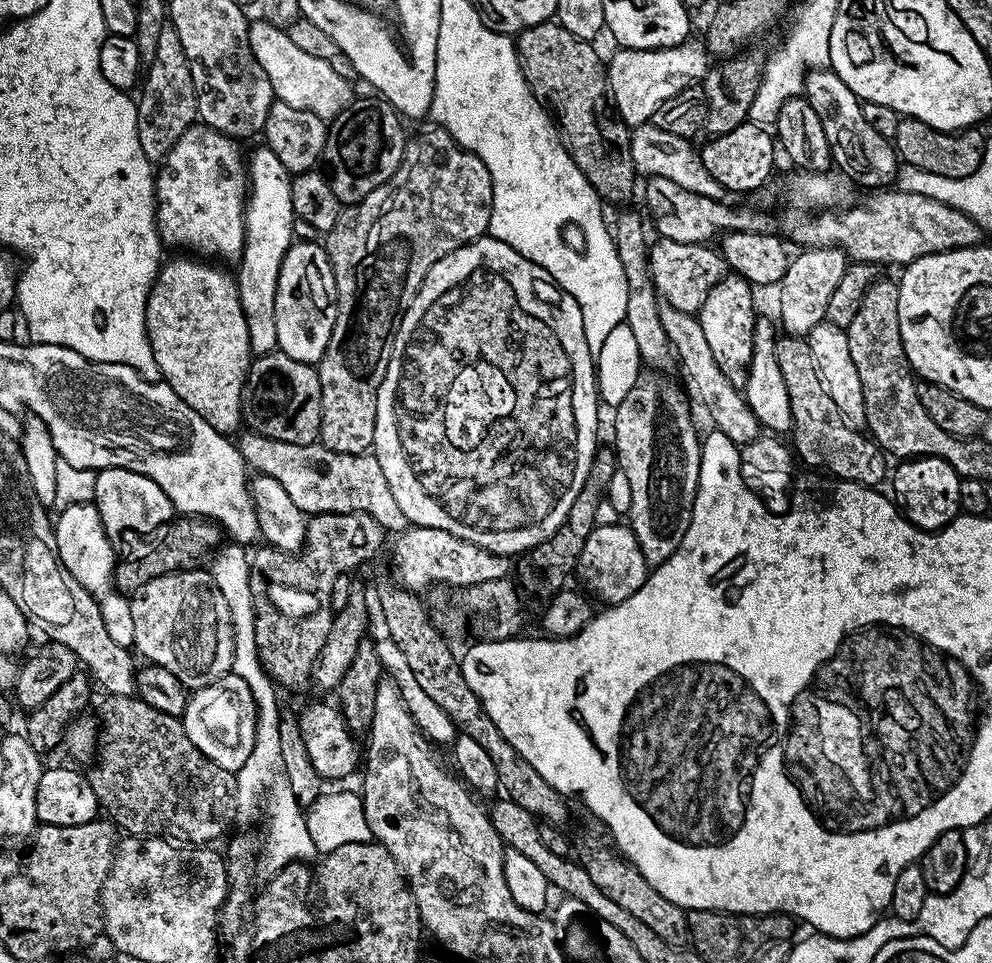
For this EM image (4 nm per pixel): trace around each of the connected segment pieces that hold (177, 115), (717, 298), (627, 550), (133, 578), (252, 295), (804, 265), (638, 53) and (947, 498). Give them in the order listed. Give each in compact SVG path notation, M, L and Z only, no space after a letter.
M165 22L162 26L162 34L158 34L158 46L150 57L149 64L152 65L149 68L147 65L146 75L143 77L144 93L138 96L138 138L144 157L160 162L170 154L185 130L198 120L190 62L186 58L186 50L182 50L182 42L178 42L178 30L174 30L171 22Z
M725 274L710 290L710 294L706 294L706 302L702 302L698 313L707 343L714 352L714 360L738 389L743 389L748 382L748 371L754 354L754 330L758 313L752 301L752 291L753 285L742 276Z
M601 524L593 528L576 564L576 576L583 584L583 589L593 598L598 598L601 605L612 607L621 604L636 593L645 584L650 566L645 561L637 536L629 525Z
M186 515L173 519L170 526L163 529L162 535L164 537L145 556L140 556L137 560L122 561L121 559L115 565L113 582L117 591L131 594L142 590L142 586L146 586L146 582L150 582L154 578L162 578L166 574L185 572L191 568L201 567L222 544L222 539L220 540L222 529L219 524Z
M260 146L253 156L250 156L248 164L250 179L250 191L246 197L244 207L244 251L238 257L240 273L235 273L236 289L242 302L242 314L246 318L246 330L250 338L253 357L265 356L267 352L277 351L278 322L274 318L274 306L278 294L278 274L282 270L282 262L288 253L288 247L294 242L292 236L292 224L297 223L296 212L292 208L292 177L293 173L278 162L278 154L267 146Z
M804 248L797 256L788 261L785 276L779 282L780 320L783 331L790 336L807 337L816 324L825 323L826 305L830 303L830 294L838 286L842 274L848 269L849 261L839 248Z
M703 43L674 44L663 48L620 48L606 64L606 84L610 89L610 96L616 99L616 108L619 119L629 126L644 124L651 121L653 114L657 112L669 100L681 95L684 88L691 80L700 80L708 72L709 49Z
M918 456L901 459L897 464L900 465L897 468L895 465L890 476L893 492L891 495L900 511L915 528L936 532L939 528L946 527L954 517L961 515L960 482L962 478L952 469L950 462L933 456Z

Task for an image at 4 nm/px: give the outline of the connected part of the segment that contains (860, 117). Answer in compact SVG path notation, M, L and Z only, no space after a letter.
M820 70L815 73L820 88L809 87L806 99L826 132L826 139L832 151L832 163L845 177L857 180L864 190L880 190L891 185L897 179L898 157L893 141L887 136L878 134L870 122L866 122L862 101L831 70Z

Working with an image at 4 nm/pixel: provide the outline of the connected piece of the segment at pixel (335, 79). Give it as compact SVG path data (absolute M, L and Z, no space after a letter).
M263 18L257 19L248 29L248 37L252 43L252 53L258 58L262 70L272 83L272 94L276 100L286 102L295 108L310 110L318 114L326 122L330 122L346 106L350 106L354 93L347 79L336 73L334 66L330 66L322 58L314 58L306 54L306 50L298 50L294 42L290 42L287 31L275 28L266 23Z

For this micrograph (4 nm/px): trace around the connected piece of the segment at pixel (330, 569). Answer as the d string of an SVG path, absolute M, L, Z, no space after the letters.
M322 512L308 520L302 557L315 570L324 572L324 576L352 574L359 564L366 563L383 546L384 536L386 529L365 512Z

